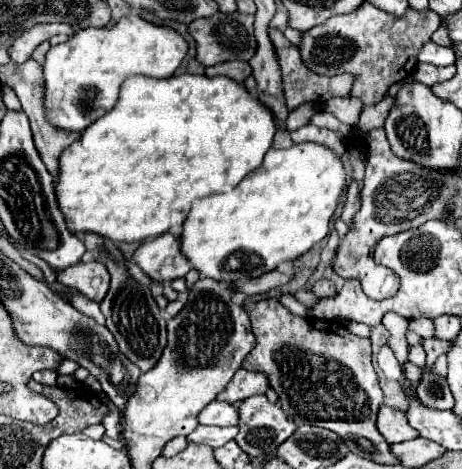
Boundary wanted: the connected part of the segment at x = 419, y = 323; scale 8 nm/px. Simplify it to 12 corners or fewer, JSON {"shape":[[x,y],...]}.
{"shape":[[431,319],[410,320],[408,330],[425,339],[434,336]]}

